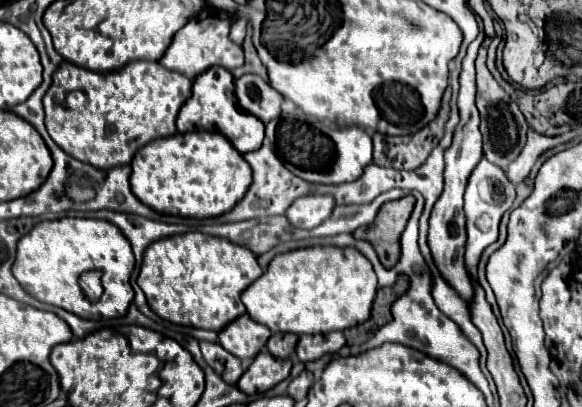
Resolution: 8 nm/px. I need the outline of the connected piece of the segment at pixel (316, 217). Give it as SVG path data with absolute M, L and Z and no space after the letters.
M331 195L301 197L289 207L287 219L297 229L313 229L321 225L325 219L329 219L333 207L335 207L335 201Z

